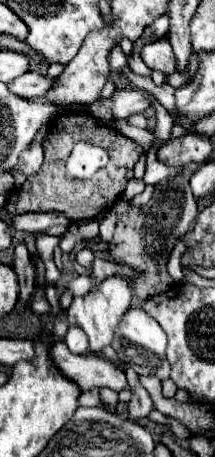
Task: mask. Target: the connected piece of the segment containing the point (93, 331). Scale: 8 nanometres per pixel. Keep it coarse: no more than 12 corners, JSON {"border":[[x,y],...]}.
{"border":[[108,276],[66,314],[100,352],[132,304],[130,284]]}

